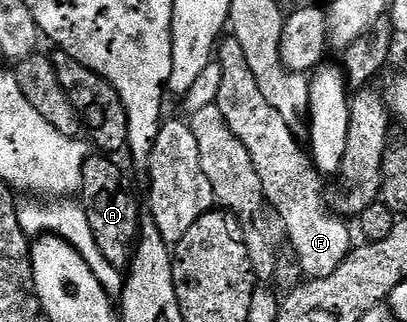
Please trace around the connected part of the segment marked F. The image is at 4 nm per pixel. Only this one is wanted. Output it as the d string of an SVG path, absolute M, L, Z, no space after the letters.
M233 38L224 39L217 48L217 63L221 70L221 86L215 103L221 114L225 114L229 130L233 130L241 146L249 150L249 158L253 158L253 166L257 166L257 178L261 178L266 203L270 211L272 208L279 215L287 231L287 240L299 259L299 268L304 272L302 275L312 280L329 278L329 274L333 274L333 270L337 270L337 266L341 266L343 259L351 253L353 241L350 230L343 225L346 223L331 215L325 205L325 188L323 192L319 169L315 167L308 149L304 145L302 148L291 128L285 126L281 114L261 98L253 70L249 70L249 62L245 62L241 42Z

